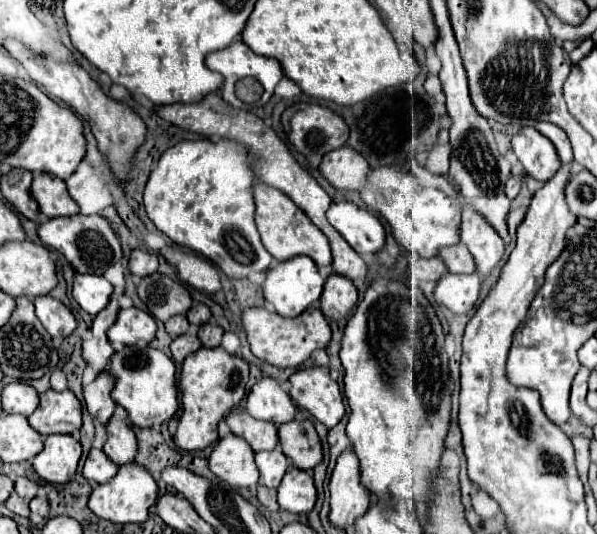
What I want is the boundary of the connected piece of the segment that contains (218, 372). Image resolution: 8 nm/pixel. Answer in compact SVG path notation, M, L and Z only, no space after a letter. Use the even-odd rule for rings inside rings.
M221 346L217 348L199 348L189 354L183 362L179 374L179 390L183 412L179 416L179 428L173 436L173 442L187 452L203 450L217 442L217 424L231 408L237 408L245 396L245 386L249 380L249 364L241 358L227 354Z

